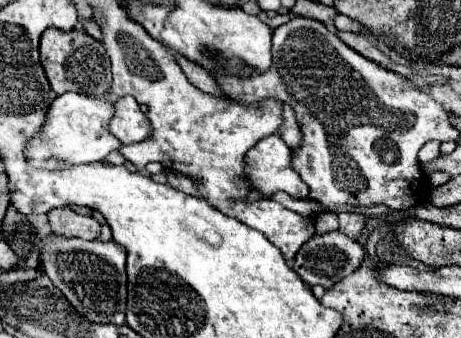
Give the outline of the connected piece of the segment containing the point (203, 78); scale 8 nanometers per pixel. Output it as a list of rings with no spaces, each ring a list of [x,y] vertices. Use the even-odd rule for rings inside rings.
[[[177,55],[177,63],[181,65],[181,69],[185,71],[187,79],[189,79],[197,89],[201,89],[201,91],[205,91],[205,93],[211,93],[211,95],[219,97],[221,89],[219,89],[217,81],[215,81],[205,69],[201,69],[199,65],[195,65],[193,61],[189,61],[189,59],[181,57],[181,55]]]

